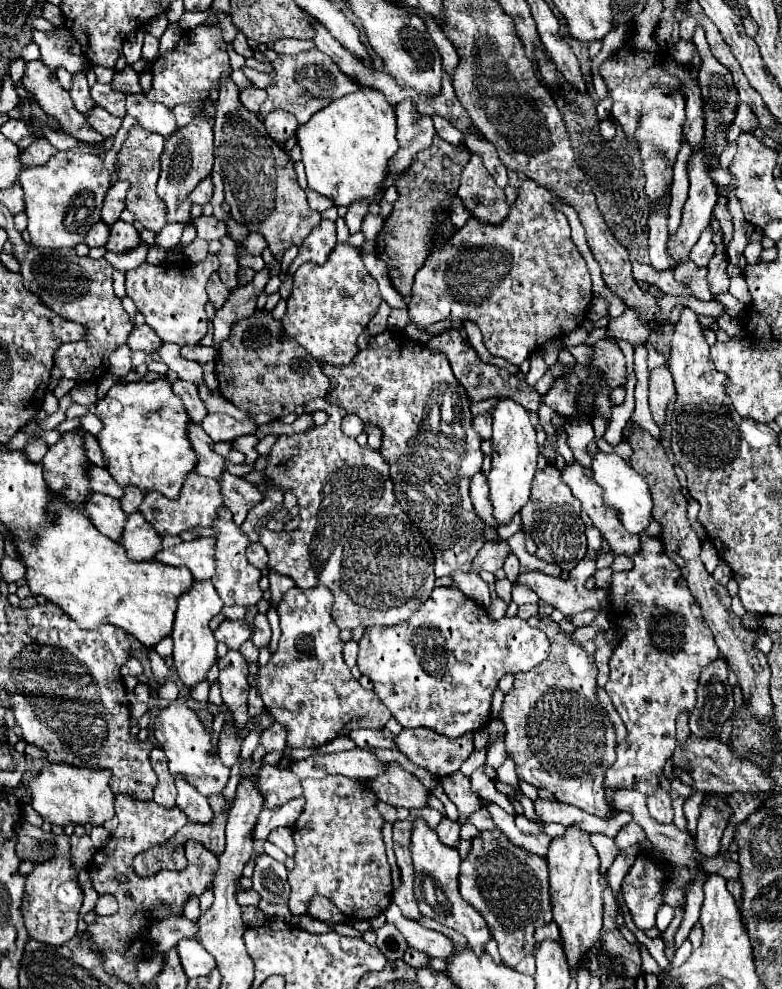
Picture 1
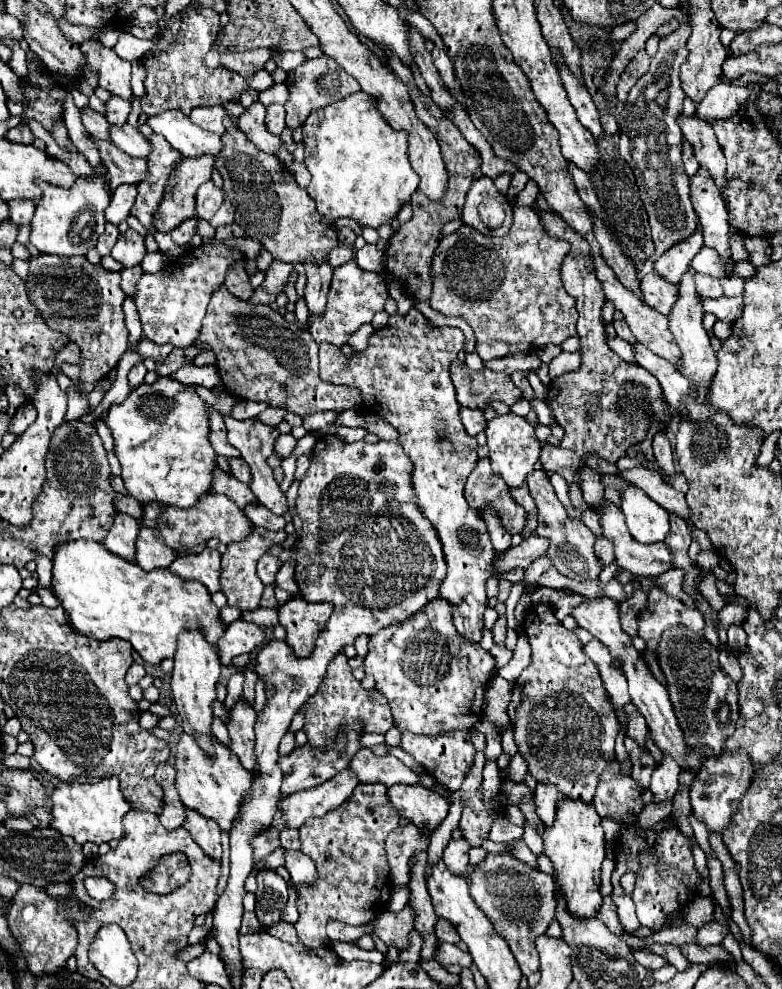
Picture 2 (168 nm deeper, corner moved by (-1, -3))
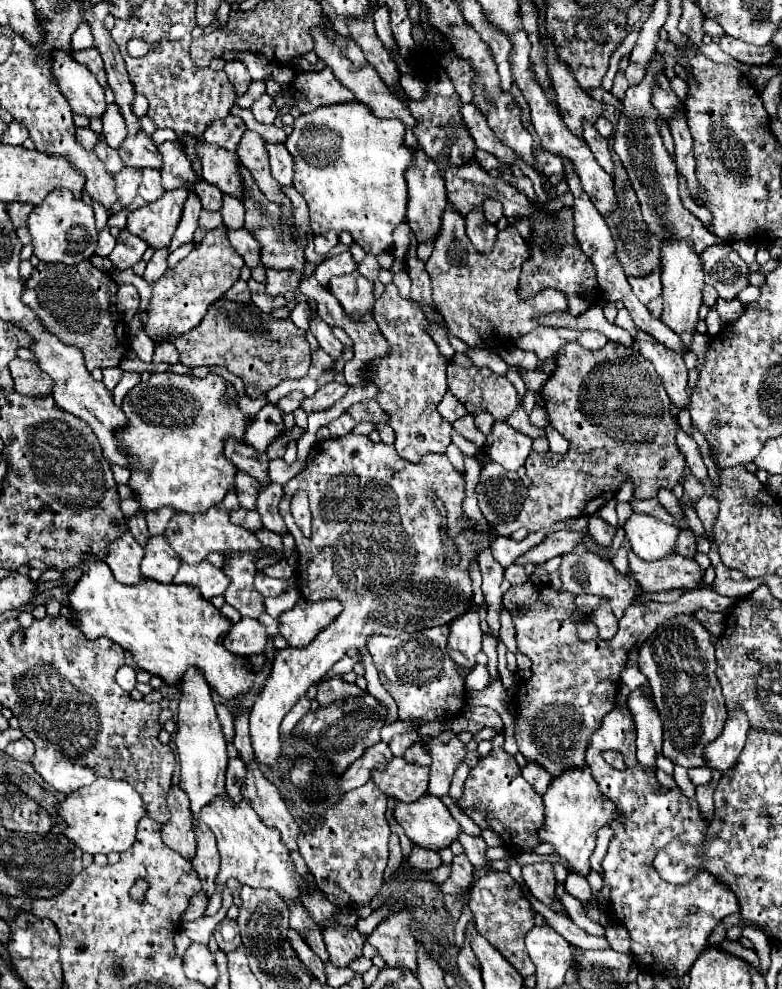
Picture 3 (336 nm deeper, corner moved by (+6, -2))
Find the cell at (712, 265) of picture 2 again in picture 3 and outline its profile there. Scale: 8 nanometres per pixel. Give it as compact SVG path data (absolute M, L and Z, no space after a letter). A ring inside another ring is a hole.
M717 244L701 254L705 284L719 292L719 298L733 300L737 294L749 286L749 266L731 248L731 244Z

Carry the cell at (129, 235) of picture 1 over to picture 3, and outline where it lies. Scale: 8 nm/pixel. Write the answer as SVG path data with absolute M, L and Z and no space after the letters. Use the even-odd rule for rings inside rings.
M121 230L117 244L115 244L113 252L109 254L109 260L113 262L115 268L125 270L125 268L131 268L133 264L137 264L147 248L149 248L149 244L145 240L139 240L137 236L131 236L131 232Z

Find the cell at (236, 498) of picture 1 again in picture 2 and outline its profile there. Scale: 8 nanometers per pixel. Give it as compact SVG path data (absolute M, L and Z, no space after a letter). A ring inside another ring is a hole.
M254 501L254 503L246 505L244 513L246 513L246 517L248 517L254 525L264 527L264 529L280 531L280 529L284 529L284 525L286 525L284 517L280 517L280 515L272 513L272 511L270 511L270 509L266 509L260 501Z

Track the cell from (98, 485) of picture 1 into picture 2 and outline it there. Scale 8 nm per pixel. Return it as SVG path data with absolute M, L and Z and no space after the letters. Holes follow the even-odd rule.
M116 493L114 507L116 507L116 511L126 513L126 515L132 515L134 519L138 519L140 513L142 513L142 505L140 505L138 501L134 501L134 497L130 497L130 495L122 495L122 493Z

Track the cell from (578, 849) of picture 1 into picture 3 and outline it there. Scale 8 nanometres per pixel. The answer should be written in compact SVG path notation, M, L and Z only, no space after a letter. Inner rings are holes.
M589 766L583 768L571 768L563 772L561 776L555 776L543 794L545 802L545 830L541 830L541 840L551 842L557 850L557 854L569 862L569 870L581 876L587 876L591 872L589 856L595 850L595 838L597 830L607 826L615 812L615 802L601 794L599 786L595 784Z

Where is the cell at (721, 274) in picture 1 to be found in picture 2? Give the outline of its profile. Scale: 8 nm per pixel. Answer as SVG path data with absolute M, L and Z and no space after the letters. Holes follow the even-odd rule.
M700 169L690 185L690 197L694 211L698 213L702 231L704 231L704 245L712 247L720 255L720 263L726 271L732 269L732 253L730 253L730 225L728 225L728 211L720 197L718 187L714 185L710 173Z

